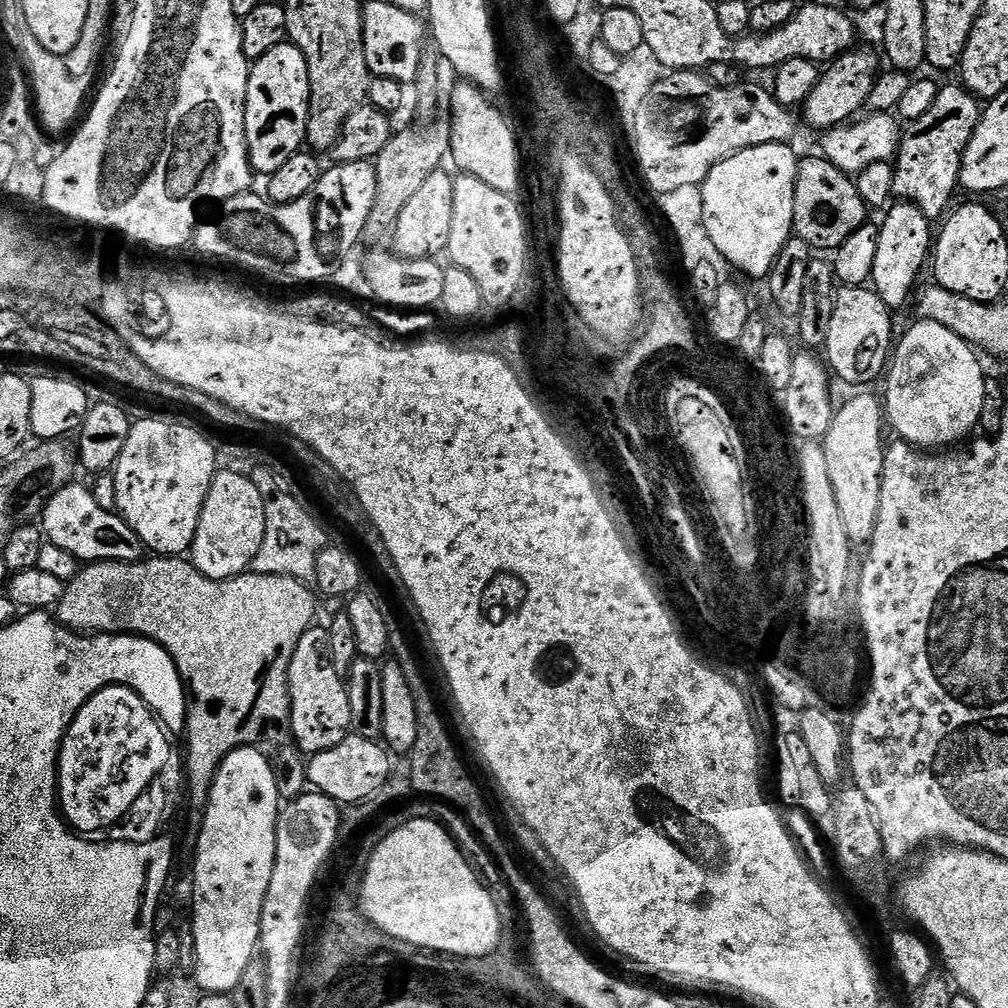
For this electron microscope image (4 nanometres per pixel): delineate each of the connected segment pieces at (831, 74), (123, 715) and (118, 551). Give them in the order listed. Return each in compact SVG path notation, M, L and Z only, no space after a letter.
M853 47L837 56L821 71L818 86L810 90L810 98L806 98L802 106L804 120L810 127L820 128L819 130L838 128L865 111L870 90L876 85L878 79L878 71L876 72L875 54L868 48L860 47Z
M128 685L104 689L89 704L76 721L72 736L68 736L68 748L64 749L64 805L69 816L80 828L99 828L124 813L136 794L145 789L157 769L165 771L172 754L169 735L156 714L140 695Z
M79 482L68 484L58 490L49 500L44 501L42 513L42 532L47 543L62 546L64 550L76 556L80 562L95 562L98 560L121 560L134 562L143 560L146 547L124 517L113 509L98 506L91 487L83 488Z

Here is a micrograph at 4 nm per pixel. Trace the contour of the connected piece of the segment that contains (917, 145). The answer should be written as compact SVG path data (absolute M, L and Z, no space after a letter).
M945 83L938 98L934 98L934 106L930 106L930 110L922 114L922 118L911 121L909 128L912 129L903 133L894 157L896 173L893 197L909 204L917 204L930 222L936 222L936 219L939 221L949 211L948 203L951 202L952 195L958 192L964 151L978 126L982 111L978 97L968 91L963 83L955 83Z

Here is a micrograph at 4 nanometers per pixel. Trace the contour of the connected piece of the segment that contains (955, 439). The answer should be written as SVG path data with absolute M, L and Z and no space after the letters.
M920 320L901 340L899 337L886 372L888 393L882 396L891 431L893 428L899 439L915 444L921 450L944 450L967 441L976 424L981 423L982 376L976 373L976 355L978 352L973 345L933 320Z

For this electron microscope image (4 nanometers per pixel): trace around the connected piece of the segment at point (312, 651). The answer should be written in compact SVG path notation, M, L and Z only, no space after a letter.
M313 626L302 634L290 662L288 685L292 699L290 734L301 752L330 750L352 732L348 686L342 672L332 665L332 640L326 629Z

